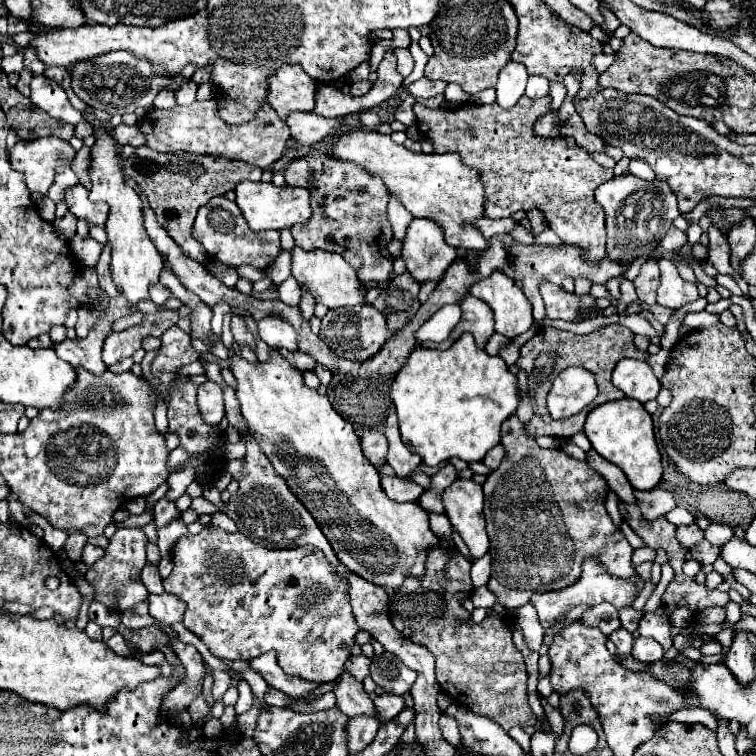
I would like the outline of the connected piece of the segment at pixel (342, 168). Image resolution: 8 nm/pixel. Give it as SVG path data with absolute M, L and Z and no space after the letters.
M318 150L290 162L284 172L286 184L304 186L312 194L312 218L306 224L296 224L292 228L296 246L304 250L322 248L344 256L344 260L356 270L358 280L364 284L388 282L394 276L394 258L388 252L392 226L388 222L390 194L384 182L370 176L358 164L334 160Z

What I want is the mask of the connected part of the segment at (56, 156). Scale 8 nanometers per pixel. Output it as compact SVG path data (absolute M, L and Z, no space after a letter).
M46 136L40 140L20 140L10 150L12 168L26 176L30 192L46 194L54 184L54 168L62 162L70 164L74 160L74 148L56 136Z

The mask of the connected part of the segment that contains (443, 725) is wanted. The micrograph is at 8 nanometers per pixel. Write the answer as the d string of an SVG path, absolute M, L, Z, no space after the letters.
M440 716L440 730L442 730L442 736L452 744L452 746L458 746L460 744L460 732L458 732L458 722L450 716Z

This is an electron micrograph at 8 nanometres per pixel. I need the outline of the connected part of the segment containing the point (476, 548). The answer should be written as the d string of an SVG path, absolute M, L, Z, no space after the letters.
M458 478L452 486L444 490L442 500L450 524L464 538L472 558L482 558L490 548L486 522L482 514L482 506L484 506L482 486L476 484L474 480Z

